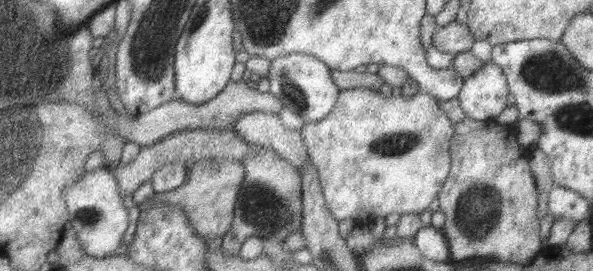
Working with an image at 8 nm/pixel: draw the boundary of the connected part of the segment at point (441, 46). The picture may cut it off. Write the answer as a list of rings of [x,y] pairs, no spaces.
[[[454,20],[435,30],[432,36],[432,46],[436,46],[440,51],[456,55],[470,50],[476,40],[468,24],[460,24]]]

